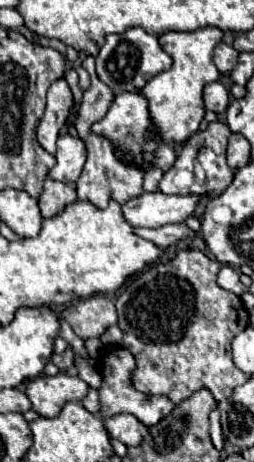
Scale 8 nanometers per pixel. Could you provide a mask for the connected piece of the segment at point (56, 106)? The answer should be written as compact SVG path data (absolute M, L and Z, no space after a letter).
M65 78L55 80L47 90L47 108L35 128L39 146L45 148L49 154L55 154L55 148L57 148L55 142L57 142L61 126L67 120L71 106L73 106L73 96L71 96L69 84L65 82Z

